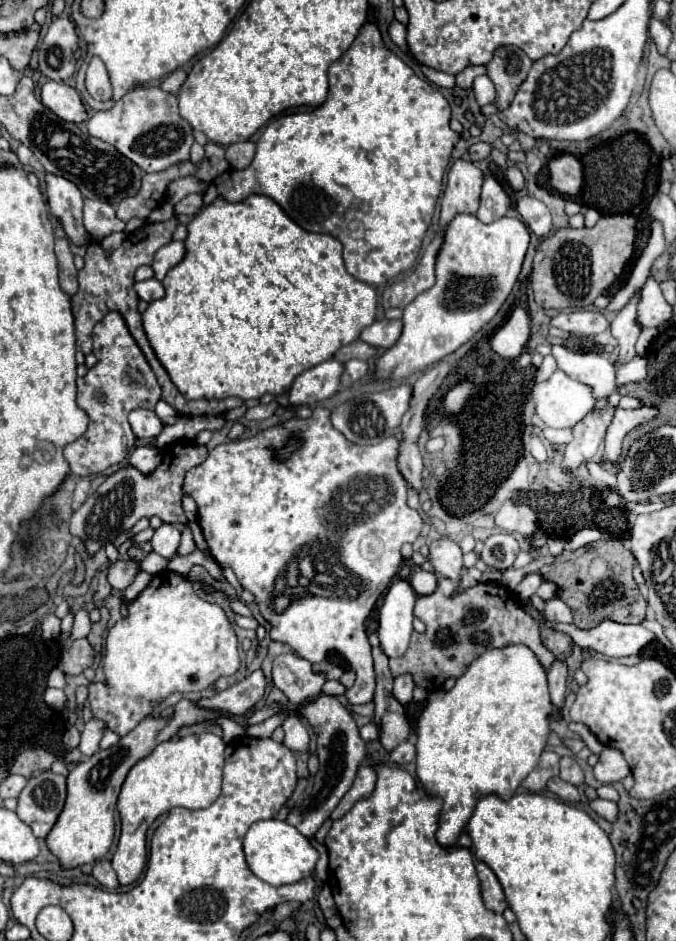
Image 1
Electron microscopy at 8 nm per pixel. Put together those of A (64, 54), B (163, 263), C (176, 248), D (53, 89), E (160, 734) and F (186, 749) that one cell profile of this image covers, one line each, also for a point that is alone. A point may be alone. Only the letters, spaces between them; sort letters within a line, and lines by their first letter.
A
B C
D
E
F

